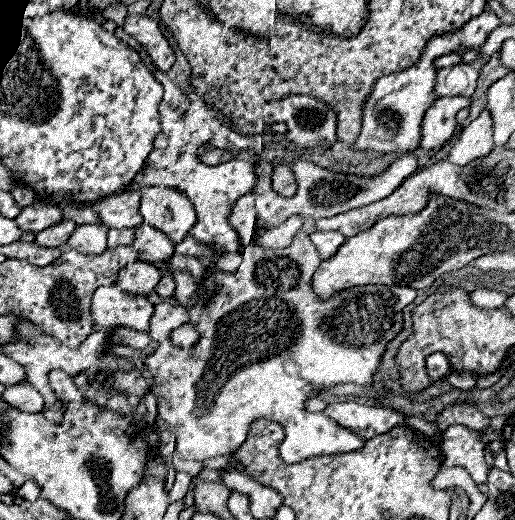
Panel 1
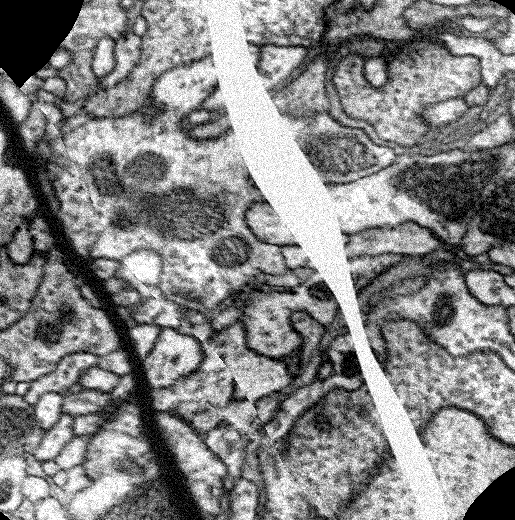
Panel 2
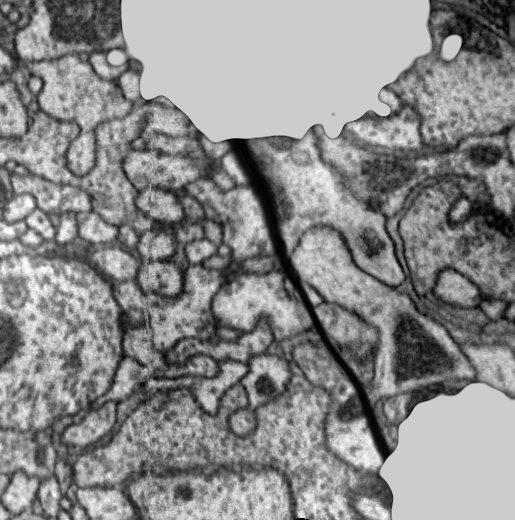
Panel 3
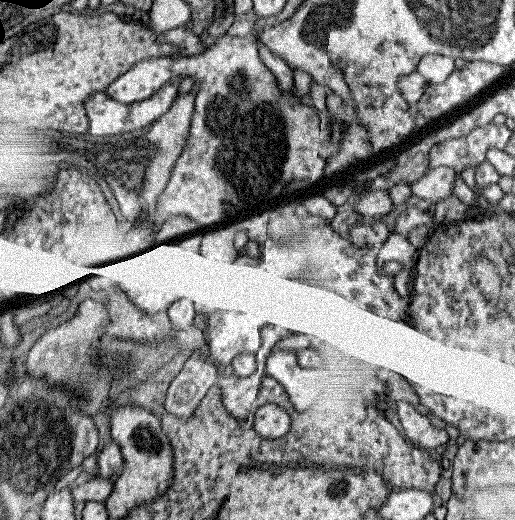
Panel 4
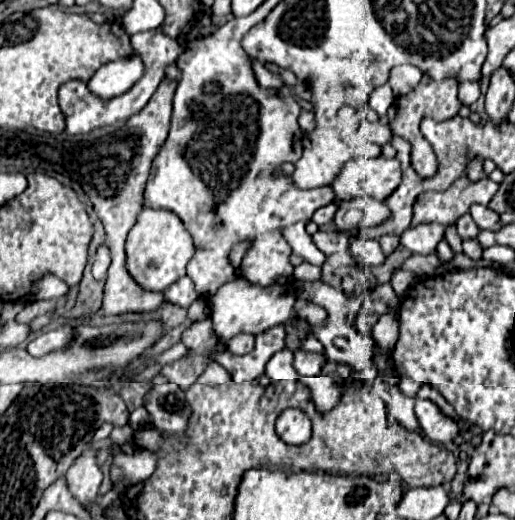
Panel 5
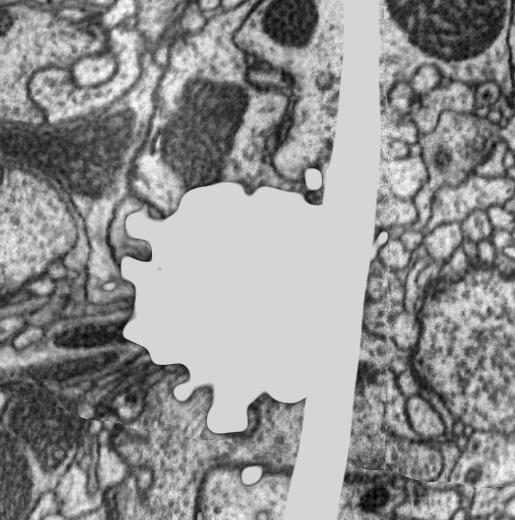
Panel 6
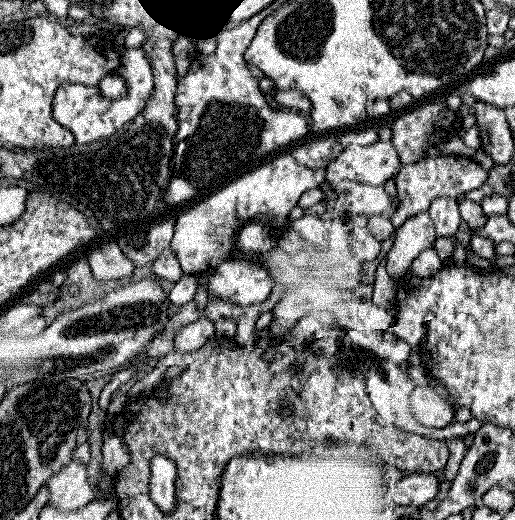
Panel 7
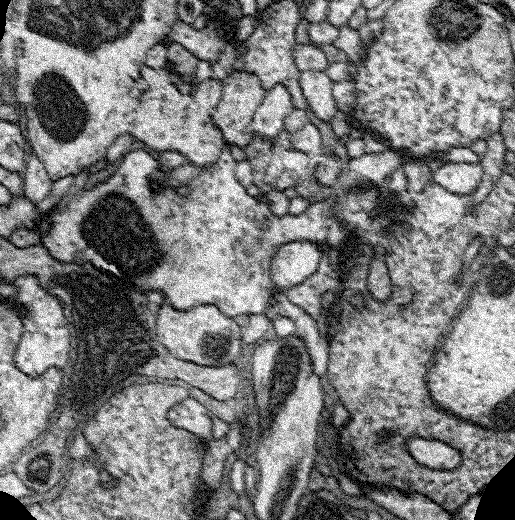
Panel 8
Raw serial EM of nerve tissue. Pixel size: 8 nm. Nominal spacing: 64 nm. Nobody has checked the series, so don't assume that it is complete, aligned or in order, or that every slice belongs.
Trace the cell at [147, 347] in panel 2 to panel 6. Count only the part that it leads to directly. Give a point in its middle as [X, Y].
[393, 253]

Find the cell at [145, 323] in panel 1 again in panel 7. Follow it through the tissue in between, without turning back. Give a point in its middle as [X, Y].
[374, 165]

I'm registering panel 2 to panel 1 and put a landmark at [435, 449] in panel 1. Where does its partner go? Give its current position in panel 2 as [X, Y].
[336, 4]

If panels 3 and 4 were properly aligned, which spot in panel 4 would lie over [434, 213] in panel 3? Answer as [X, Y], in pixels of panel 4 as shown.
[83, 204]

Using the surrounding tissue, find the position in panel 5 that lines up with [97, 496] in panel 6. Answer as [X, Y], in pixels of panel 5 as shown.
[106, 493]

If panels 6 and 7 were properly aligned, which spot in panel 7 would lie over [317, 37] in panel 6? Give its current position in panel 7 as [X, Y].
[331, 53]

